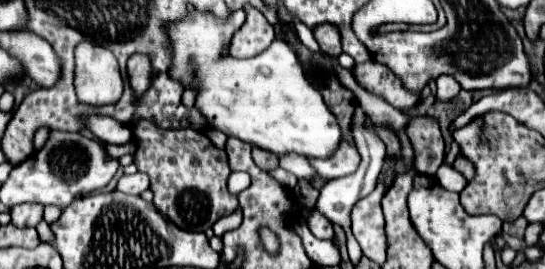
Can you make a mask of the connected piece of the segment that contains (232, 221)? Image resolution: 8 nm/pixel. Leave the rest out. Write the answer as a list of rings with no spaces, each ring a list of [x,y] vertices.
[[[236,211],[236,213],[228,215],[228,217],[218,219],[218,221],[212,225],[212,231],[214,231],[214,235],[216,235],[216,237],[222,237],[226,231],[236,229],[240,223],[242,223],[242,213],[240,213],[240,211]]]

